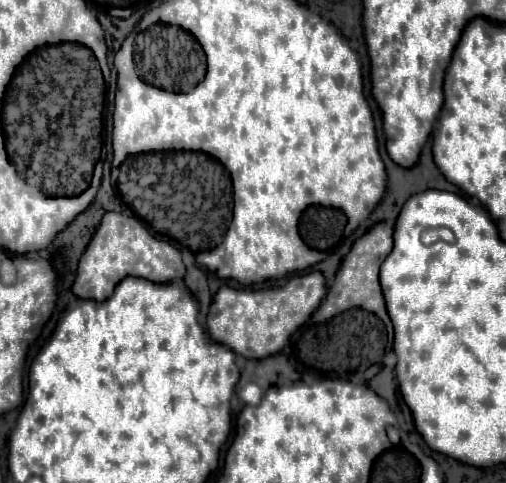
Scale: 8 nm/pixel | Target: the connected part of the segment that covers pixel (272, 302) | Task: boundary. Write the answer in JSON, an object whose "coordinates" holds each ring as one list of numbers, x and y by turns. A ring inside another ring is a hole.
{"coordinates":[[319,271,293,277,287,285,267,291,241,291,233,287,221,287,213,297,207,315,207,337,227,349,243,355,245,359,265,359,283,349,291,333,319,307,325,295,325,279]]}

